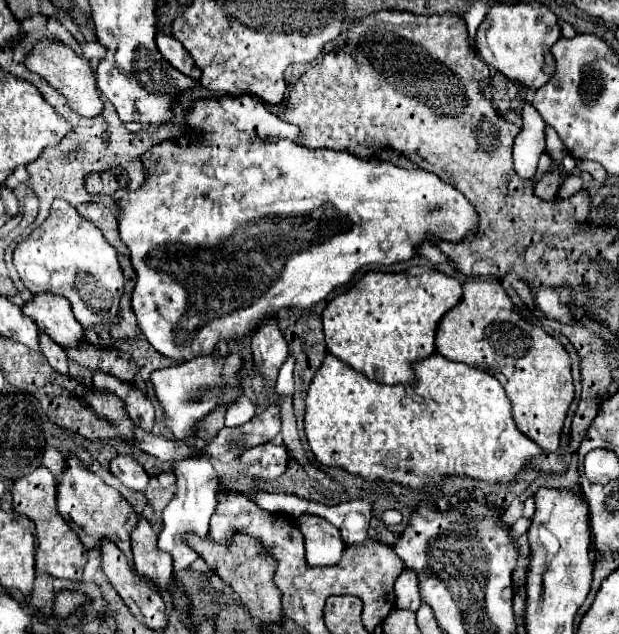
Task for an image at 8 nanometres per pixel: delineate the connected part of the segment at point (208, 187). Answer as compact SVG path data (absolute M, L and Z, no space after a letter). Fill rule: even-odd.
M224 97L220 101L194 101L192 109L186 113L186 123L194 131L194 141L182 149L174 141L164 141L152 147L144 157L144 167L148 177L138 191L126 191L118 199L120 211L120 237L130 249L130 261L136 271L136 287L132 293L132 309L138 317L138 327L150 345L160 351L164 357L172 361L190 361L198 353L208 355L214 351L218 341L242 341L258 323L278 313L280 309L306 309L314 303L326 299L336 287L346 285L354 273L364 265L392 265L402 263L414 257L416 245L426 241L428 235L436 235L448 241L462 241L468 231L476 227L476 211L466 201L460 191L452 189L448 183L440 181L434 173L426 173L422 169L400 169L392 163L374 163L374 159L364 161L348 151L334 151L334 149L306 149L300 147L298 141L298 127L280 121L270 111L264 109L264 103L258 97ZM266 137L278 137L278 143L266 143Z

